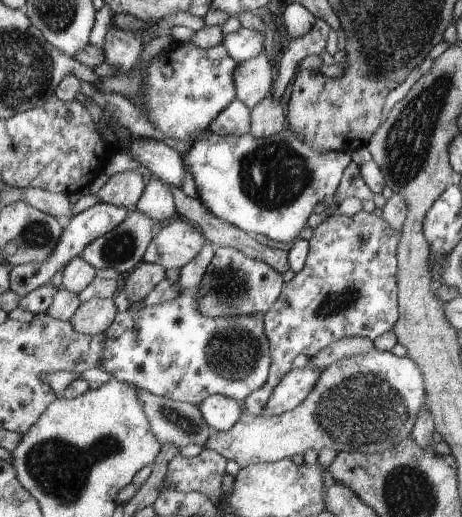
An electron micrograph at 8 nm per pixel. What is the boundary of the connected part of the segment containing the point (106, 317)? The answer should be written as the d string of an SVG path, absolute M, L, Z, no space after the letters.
M90 299L81 303L70 317L73 328L83 335L97 335L108 330L117 318L117 308L113 299Z

